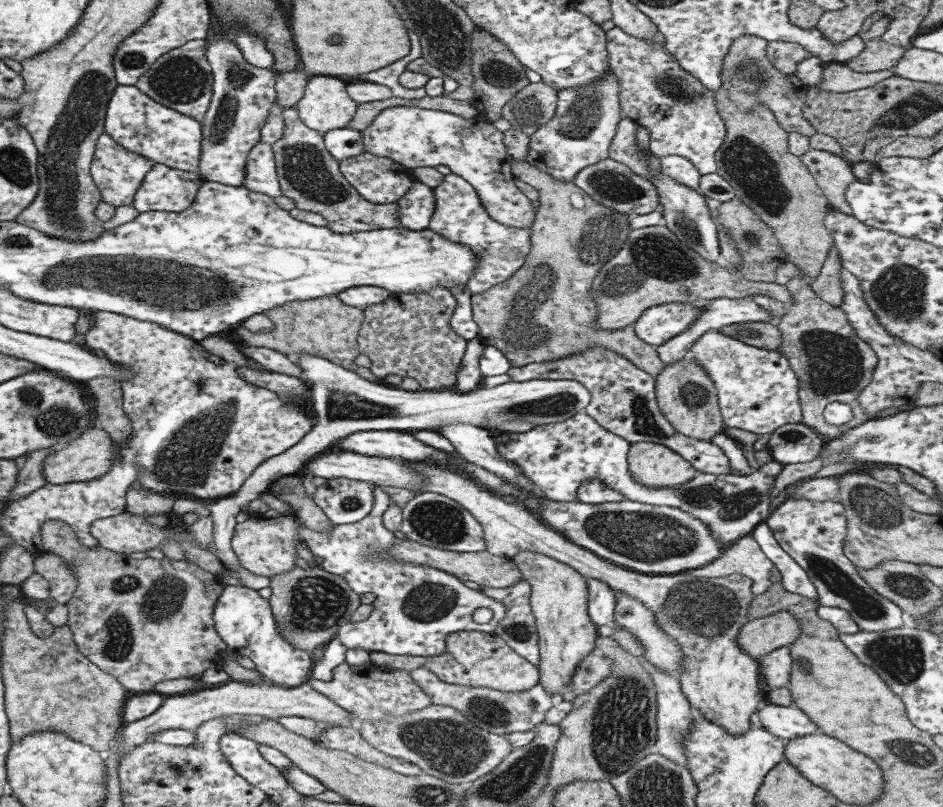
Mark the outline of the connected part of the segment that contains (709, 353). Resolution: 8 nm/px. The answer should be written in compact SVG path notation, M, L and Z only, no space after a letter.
M712 329L692 345L689 357L710 376L717 390L723 424L727 427L767 437L782 425L801 422L799 381L781 353L743 344Z

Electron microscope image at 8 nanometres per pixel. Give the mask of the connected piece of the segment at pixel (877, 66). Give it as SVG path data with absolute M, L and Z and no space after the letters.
M876 37L866 40L864 50L844 64L858 72L883 72L897 64L906 48L906 46L888 44L881 37Z

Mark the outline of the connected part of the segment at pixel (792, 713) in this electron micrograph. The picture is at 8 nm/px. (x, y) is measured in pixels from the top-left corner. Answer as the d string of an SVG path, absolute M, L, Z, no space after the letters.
M764 701L755 714L765 729L781 739L791 739L795 736L822 733L816 724L812 724L802 710L794 708L794 704L783 707Z

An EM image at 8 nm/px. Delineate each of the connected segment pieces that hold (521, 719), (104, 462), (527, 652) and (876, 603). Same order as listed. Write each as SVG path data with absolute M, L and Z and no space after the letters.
M421 666L409 671L413 681L430 697L432 705L444 705L455 708L462 713L476 727L483 728L485 732L497 735L509 735L532 730L545 719L546 711L554 706L560 699L558 696L546 692L545 688L538 684L522 692L502 692L493 688L478 686L464 686L462 684L450 684L440 680L429 668Z
M98 426L88 428L65 447L54 452L54 456L44 460L42 472L44 478L50 484L66 484L70 481L89 481L98 478L109 471L114 460L118 458L118 452L120 452L116 439Z
M524 578L506 588L478 585L478 592L500 602L506 608L506 616L498 623L494 634L526 657L534 666L539 666L539 636L530 598L531 586Z
M786 498L770 514L767 525L778 544L807 572L816 587L816 600L820 605L847 610L862 631L876 632L902 627L901 608L878 595L844 554L847 518L845 508L838 500Z

